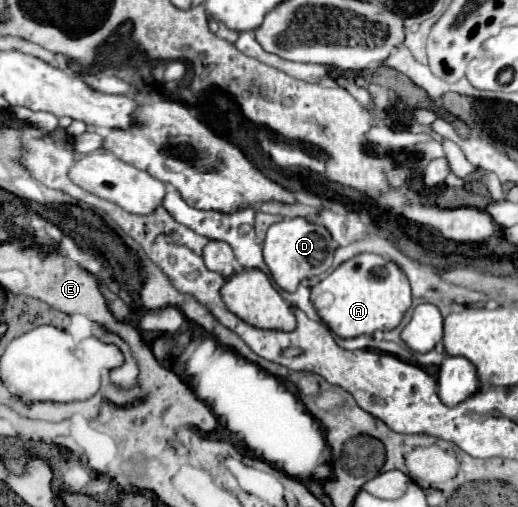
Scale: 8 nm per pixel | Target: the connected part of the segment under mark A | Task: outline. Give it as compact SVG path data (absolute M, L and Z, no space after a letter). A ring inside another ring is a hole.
M361 253L341 263L323 281L319 281L311 289L311 303L337 337L353 339L375 331L395 329L411 307L411 287L405 273L393 261L373 253Z

